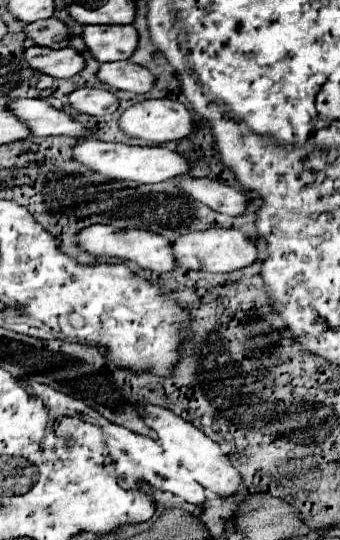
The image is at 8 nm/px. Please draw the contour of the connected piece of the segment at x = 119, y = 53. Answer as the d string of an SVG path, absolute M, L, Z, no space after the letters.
M96 24L84 26L82 40L98 62L114 62L132 56L138 42L138 34L134 26Z

